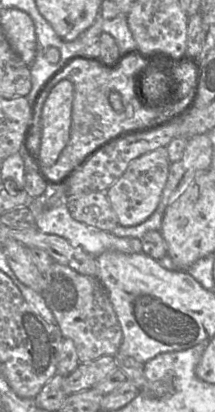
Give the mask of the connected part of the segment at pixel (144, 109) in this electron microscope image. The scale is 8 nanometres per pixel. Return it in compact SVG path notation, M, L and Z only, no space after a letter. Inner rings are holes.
M138 51L122 55L114 66L107 66L98 59L75 57L44 85L33 104L28 129L29 141L34 144L41 142L41 110L50 90L63 79L71 81L74 86L69 141L54 165L40 166L41 174L51 185L63 184L91 154L111 140L128 132L149 128L180 112L190 95L180 95L170 90L168 97L158 104L151 104L144 97L138 78L146 66L150 65ZM112 91L121 96L122 112L116 112L110 104L109 94Z

